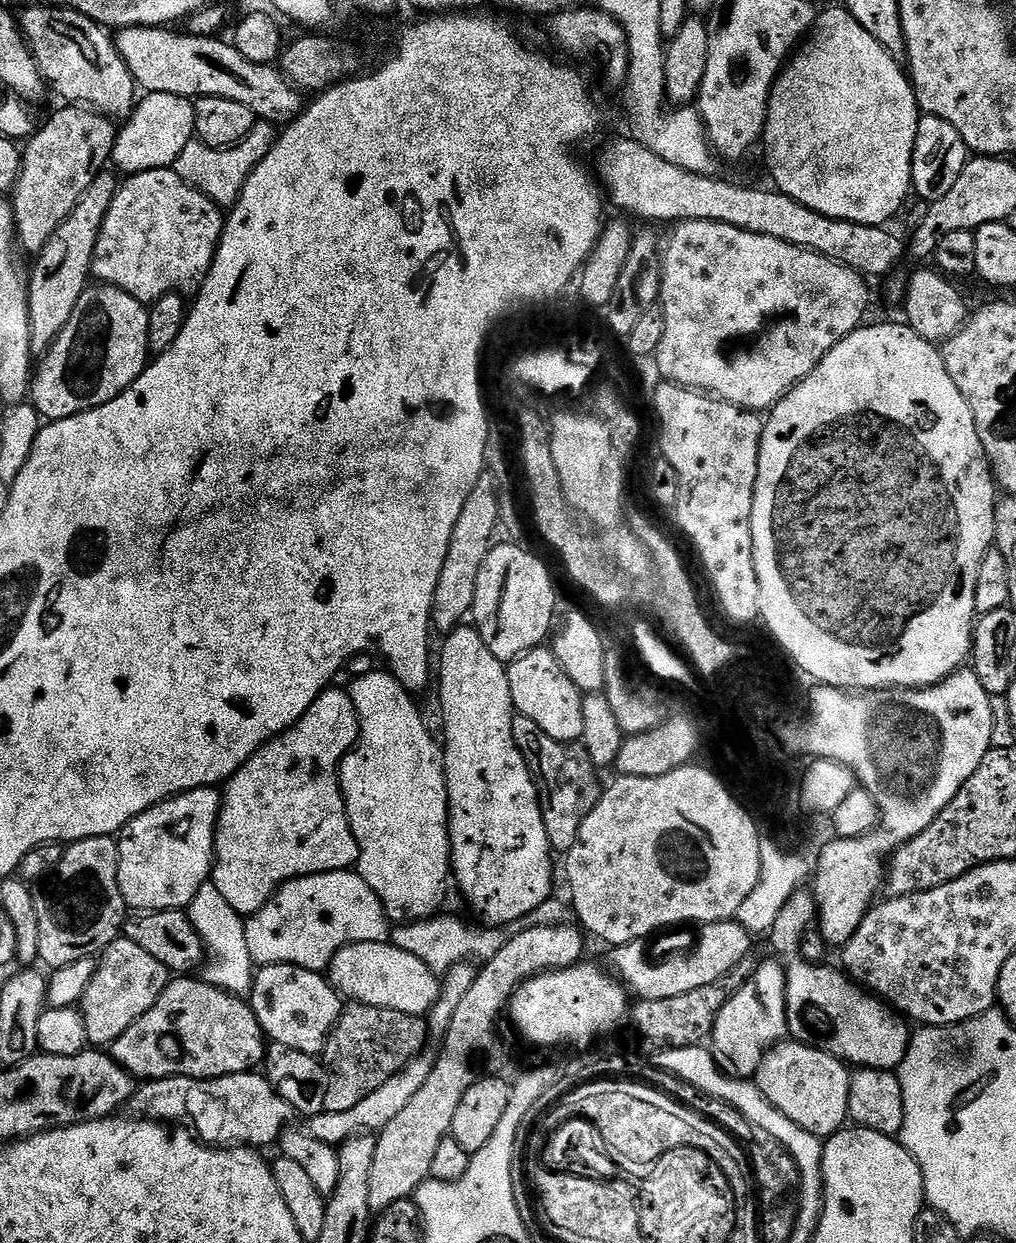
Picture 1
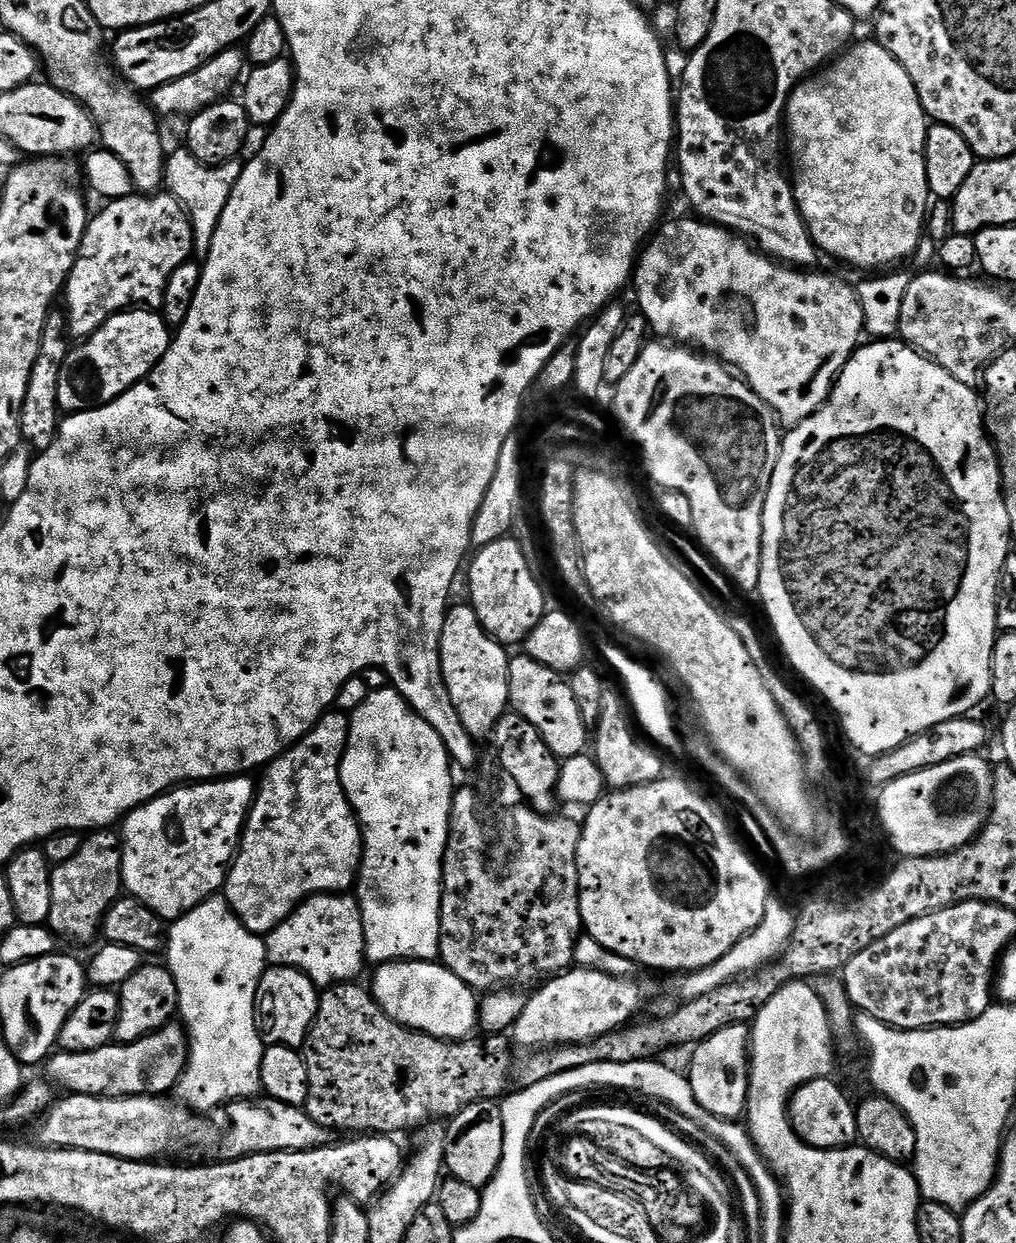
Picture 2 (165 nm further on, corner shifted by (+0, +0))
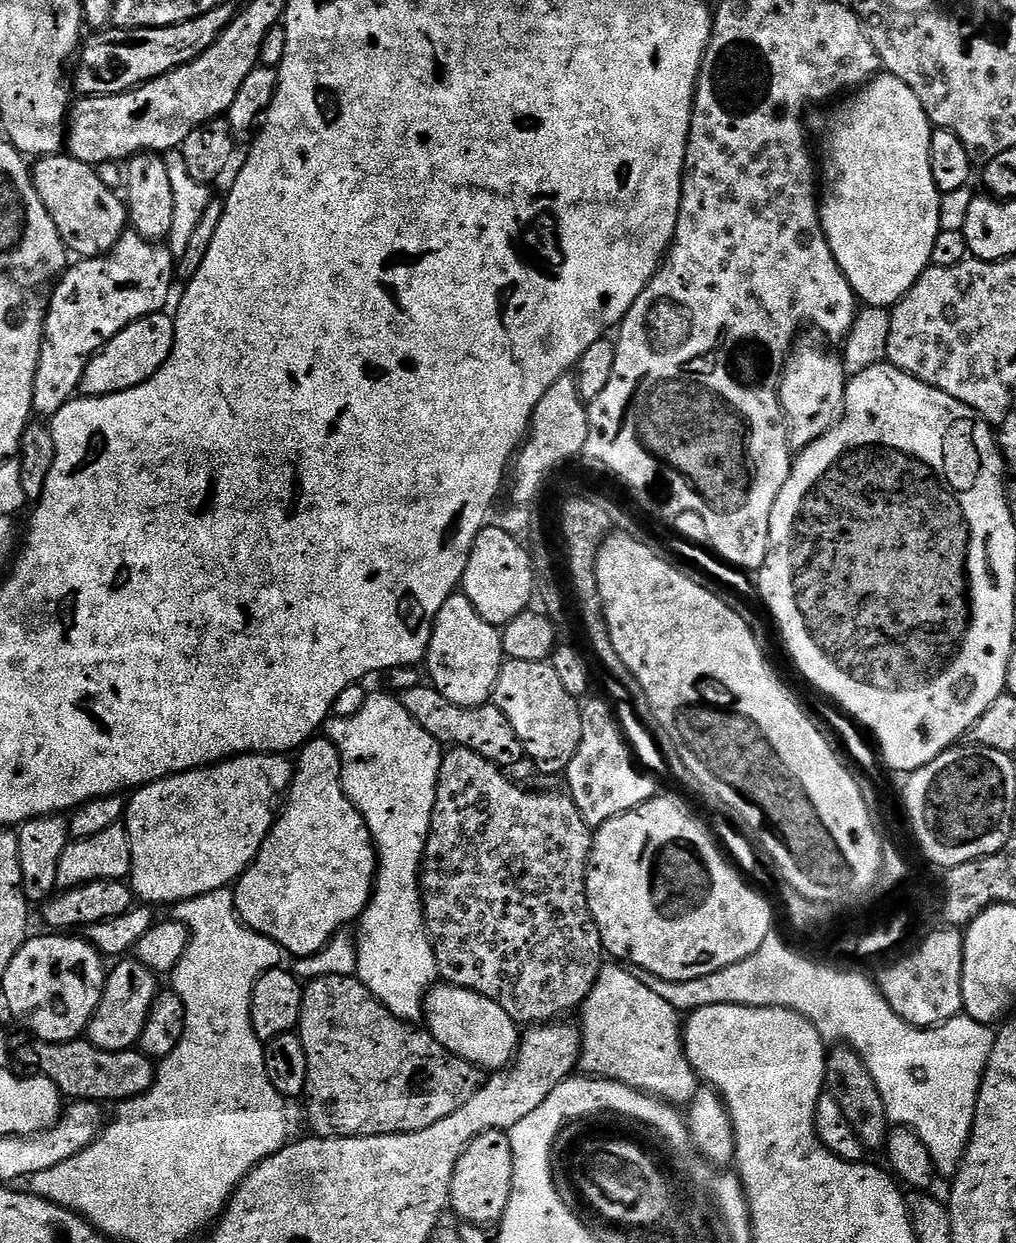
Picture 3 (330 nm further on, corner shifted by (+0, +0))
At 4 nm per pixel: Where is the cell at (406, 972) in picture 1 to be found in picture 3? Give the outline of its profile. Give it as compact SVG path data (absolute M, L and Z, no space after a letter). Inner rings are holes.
M440 982L428 989L422 1016L425 1021L428 1019L427 1031L445 1050L475 1064L481 1070L503 1070L509 1067L520 1046L521 1029L510 1018L510 1014L498 1006L498 1002L490 1002L490 998L482 994L455 988L452 984Z

